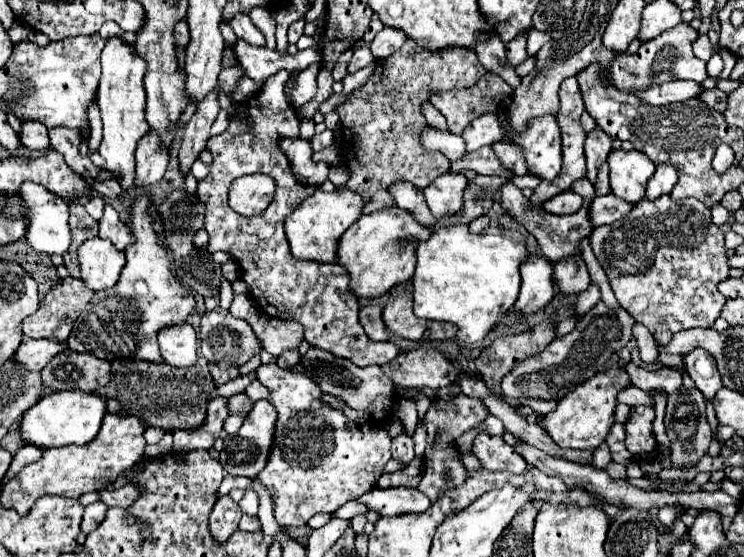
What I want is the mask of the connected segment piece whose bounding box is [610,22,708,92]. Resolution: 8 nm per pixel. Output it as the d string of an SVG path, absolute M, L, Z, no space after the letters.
M680 22L678 26L674 26L672 30L660 34L658 38L650 40L650 42L644 42L636 54L632 56L626 56L622 54L620 60L616 60L610 68L612 72L612 84L618 88L618 90L642 90L642 88L648 88L650 84L662 84L662 82L668 82L672 78L680 78L680 80L692 80L692 82L704 82L706 80L706 62L698 60L694 54L692 54L692 42L696 42L698 38L698 32L690 26L690 24L684 24Z

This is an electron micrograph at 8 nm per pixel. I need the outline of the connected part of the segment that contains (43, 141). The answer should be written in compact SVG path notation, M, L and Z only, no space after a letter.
M22 122L20 140L22 140L22 146L26 146L28 150L48 150L50 148L48 128L42 128L42 124Z

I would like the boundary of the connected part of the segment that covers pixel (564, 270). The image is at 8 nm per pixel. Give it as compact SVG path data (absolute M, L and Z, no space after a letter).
M566 260L566 264L554 264L554 278L562 294L580 294L590 286L590 276L584 260Z

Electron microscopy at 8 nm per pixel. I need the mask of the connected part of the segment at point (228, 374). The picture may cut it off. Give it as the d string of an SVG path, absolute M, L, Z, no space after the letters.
M210 364L210 374L212 374L212 378L214 378L214 384L216 384L216 386L222 386L224 382L228 382L228 380L232 380L232 378L236 378L236 376L238 376L238 368L220 370L218 366Z

